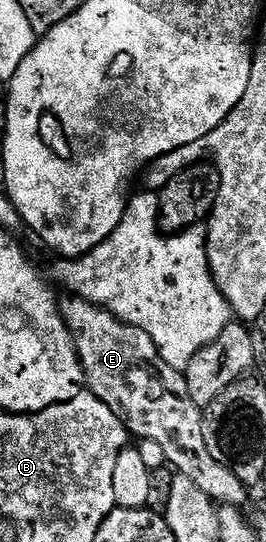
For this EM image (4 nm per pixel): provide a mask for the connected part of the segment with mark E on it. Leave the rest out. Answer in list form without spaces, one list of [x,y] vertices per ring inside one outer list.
[[[79,297],[63,300],[60,311],[65,325],[72,332],[72,340],[76,343],[87,390],[99,397],[124,422],[124,426],[133,436],[158,441],[158,445],[162,445],[165,460],[179,474],[190,477],[190,481],[194,481],[194,485],[198,485],[198,489],[202,489],[202,493],[206,493],[209,499],[222,505],[244,505],[250,495],[249,488],[245,487],[242,481],[238,481],[238,477],[234,477],[234,473],[230,473],[226,465],[214,461],[202,433],[202,408],[191,400],[184,372],[170,369],[170,365],[162,361],[150,333],[146,333],[141,327],[122,322],[117,315],[112,315],[103,307],[96,307]]]

